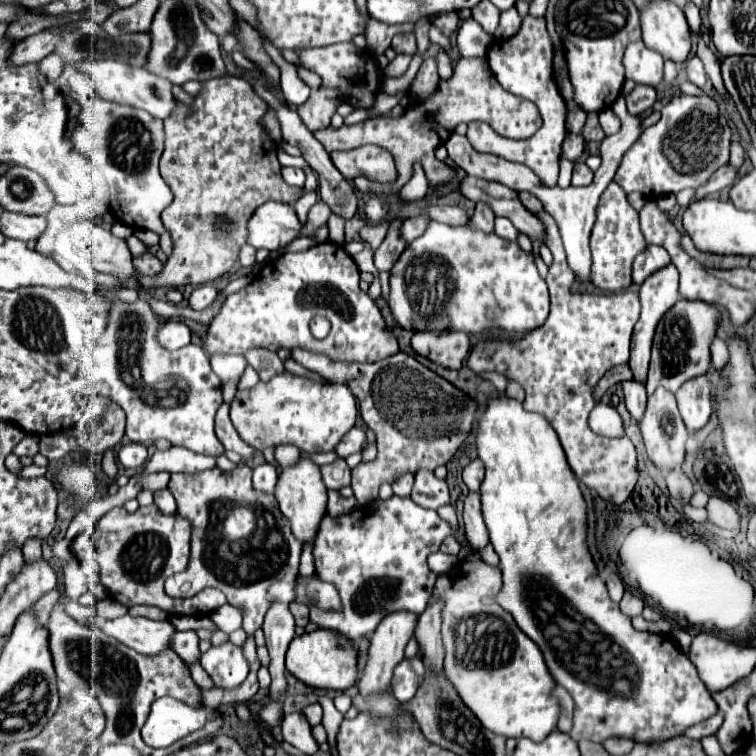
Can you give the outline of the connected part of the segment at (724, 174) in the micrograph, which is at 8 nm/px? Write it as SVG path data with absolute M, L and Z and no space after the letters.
M731 164L721 166L721 168L711 176L711 180L699 190L701 198L705 198L705 196L709 196L709 194L717 194L717 192L721 192L723 188L733 186L733 182L737 180L737 176L739 176L739 172L737 172L737 168L733 168Z

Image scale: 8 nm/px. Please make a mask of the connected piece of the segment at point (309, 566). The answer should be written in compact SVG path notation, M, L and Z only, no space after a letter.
M304 544L301 557L300 557L300 568L299 575L303 577L310 576L315 572L314 566L314 557L313 557L313 545L312 544Z

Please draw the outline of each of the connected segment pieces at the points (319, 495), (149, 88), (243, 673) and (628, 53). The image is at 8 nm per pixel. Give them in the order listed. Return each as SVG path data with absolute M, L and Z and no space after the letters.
M299 456L297 464L281 468L281 474L279 474L279 480L275 486L275 498L279 502L281 512L289 518L291 530L297 536L297 540L313 542L317 536L317 530L319 530L319 522L327 512L327 488L321 480L319 466L313 460Z
M85 60L81 64L77 64L77 68L81 72L85 72L87 76L91 76L95 90L101 94L101 98L111 100L111 102L119 102L125 106L133 106L133 108L141 108L147 110L151 116L165 120L167 116L171 116L177 100L173 96L173 84L167 78L161 78L157 74L151 74L143 68L133 68L133 66L125 66L123 62L117 60Z
M231 642L211 646L201 656L201 666L219 688L237 688L239 684L243 684L249 672L249 664L245 662L241 648Z
M633 42L627 46L623 56L625 76L637 84L659 86L663 80L663 56L643 42Z

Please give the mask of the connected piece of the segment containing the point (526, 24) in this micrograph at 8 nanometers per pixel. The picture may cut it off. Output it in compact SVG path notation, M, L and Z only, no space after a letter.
M527 16L523 18L521 30L507 38L507 40L495 40L489 54L487 54L489 68L495 76L495 80L501 84L503 90L523 96L531 100L543 118L543 126L529 138L529 140L509 140L499 136L491 126L485 122L469 122L467 138L475 150L481 152L491 152L497 154L509 162L519 162L531 168L545 186L557 186L557 176L559 176L559 152L561 144L567 138L567 126L565 126L565 116L567 116L567 104L557 88L555 74L553 74L553 42L545 26L545 18L533 18Z

